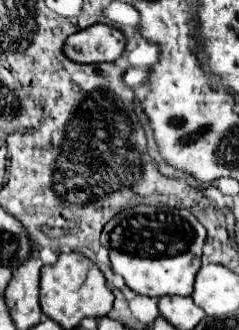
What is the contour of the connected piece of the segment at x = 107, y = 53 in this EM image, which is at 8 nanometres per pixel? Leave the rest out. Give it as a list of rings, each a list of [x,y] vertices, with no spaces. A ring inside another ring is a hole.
[[[93,24],[81,32],[75,32],[65,42],[65,54],[81,64],[113,62],[125,52],[125,34],[107,24]]]

